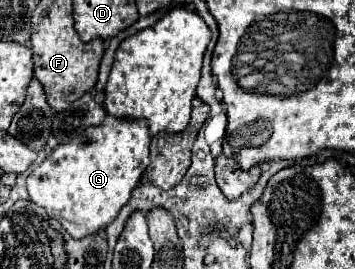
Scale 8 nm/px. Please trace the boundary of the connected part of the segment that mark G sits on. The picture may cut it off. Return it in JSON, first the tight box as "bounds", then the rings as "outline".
{"bounds":[27,115,151,237],"outline":[[[107,115],[101,125],[93,125],[69,143],[59,145],[37,169],[33,169],[33,173],[27,177],[29,199],[43,207],[49,217],[61,221],[71,237],[87,237],[107,227],[129,201],[131,191],[137,187],[143,171],[149,165],[149,141],[151,133],[143,119],[121,119]]]}

